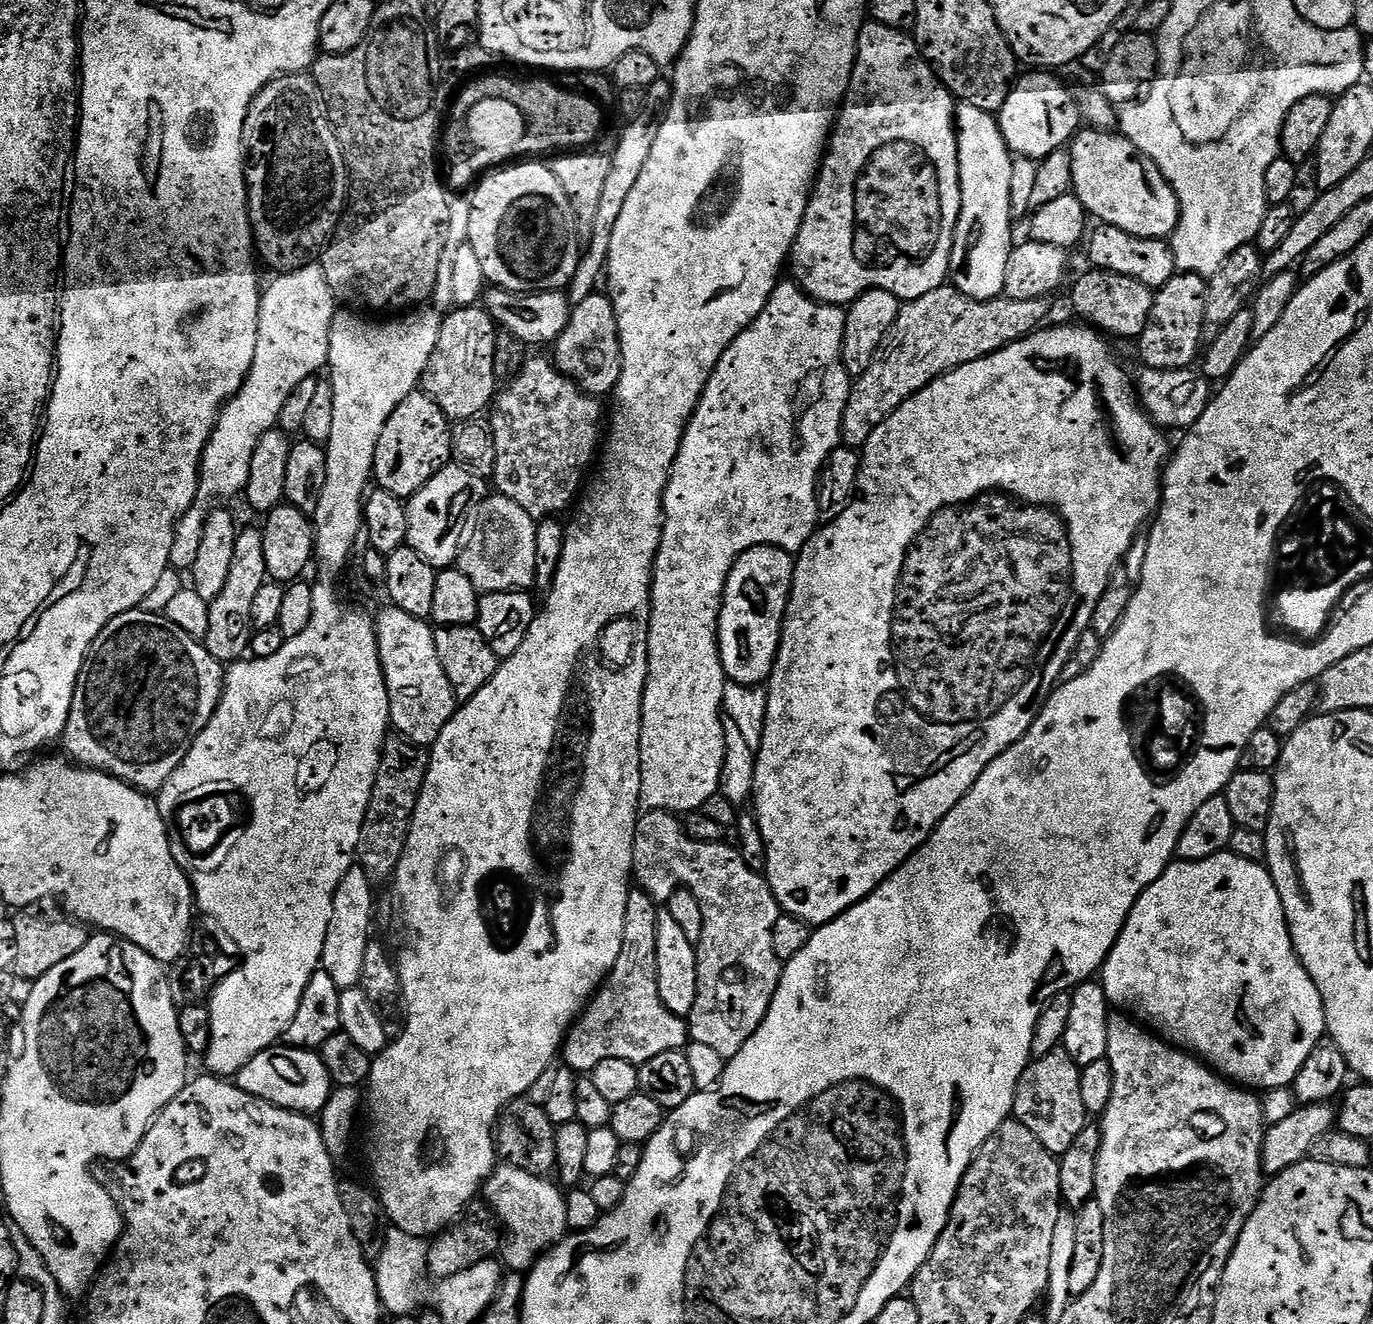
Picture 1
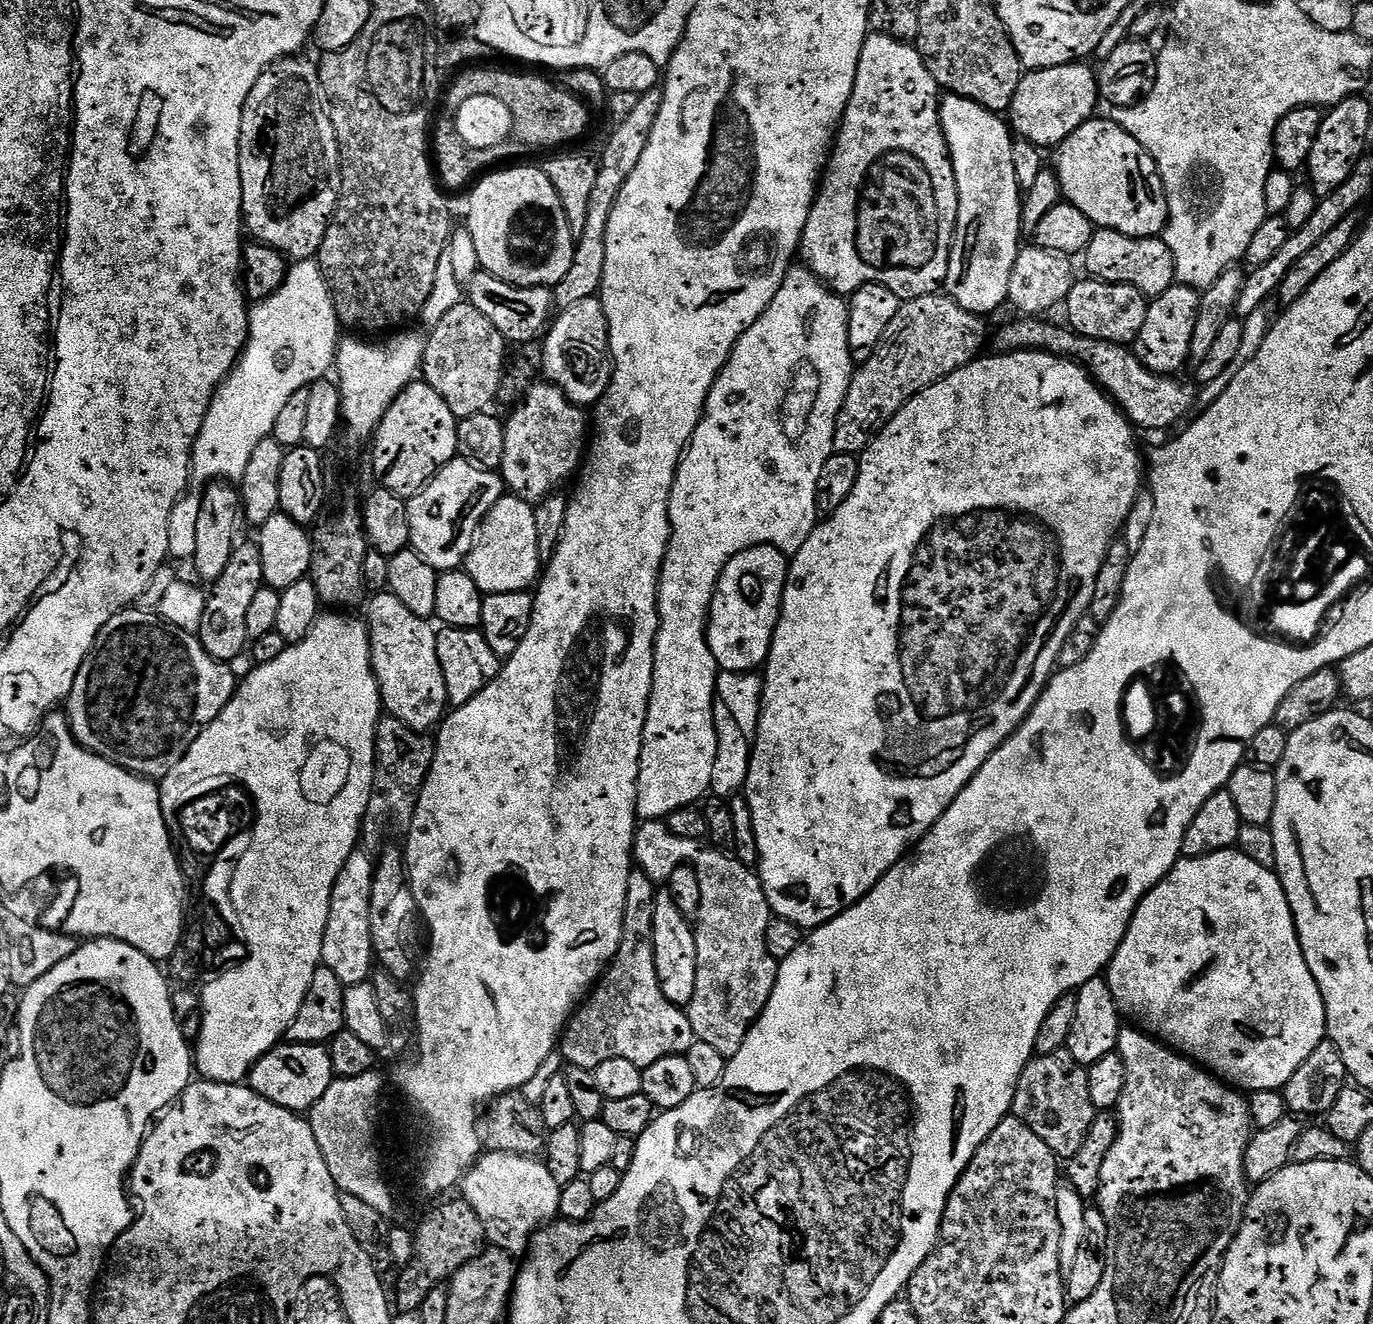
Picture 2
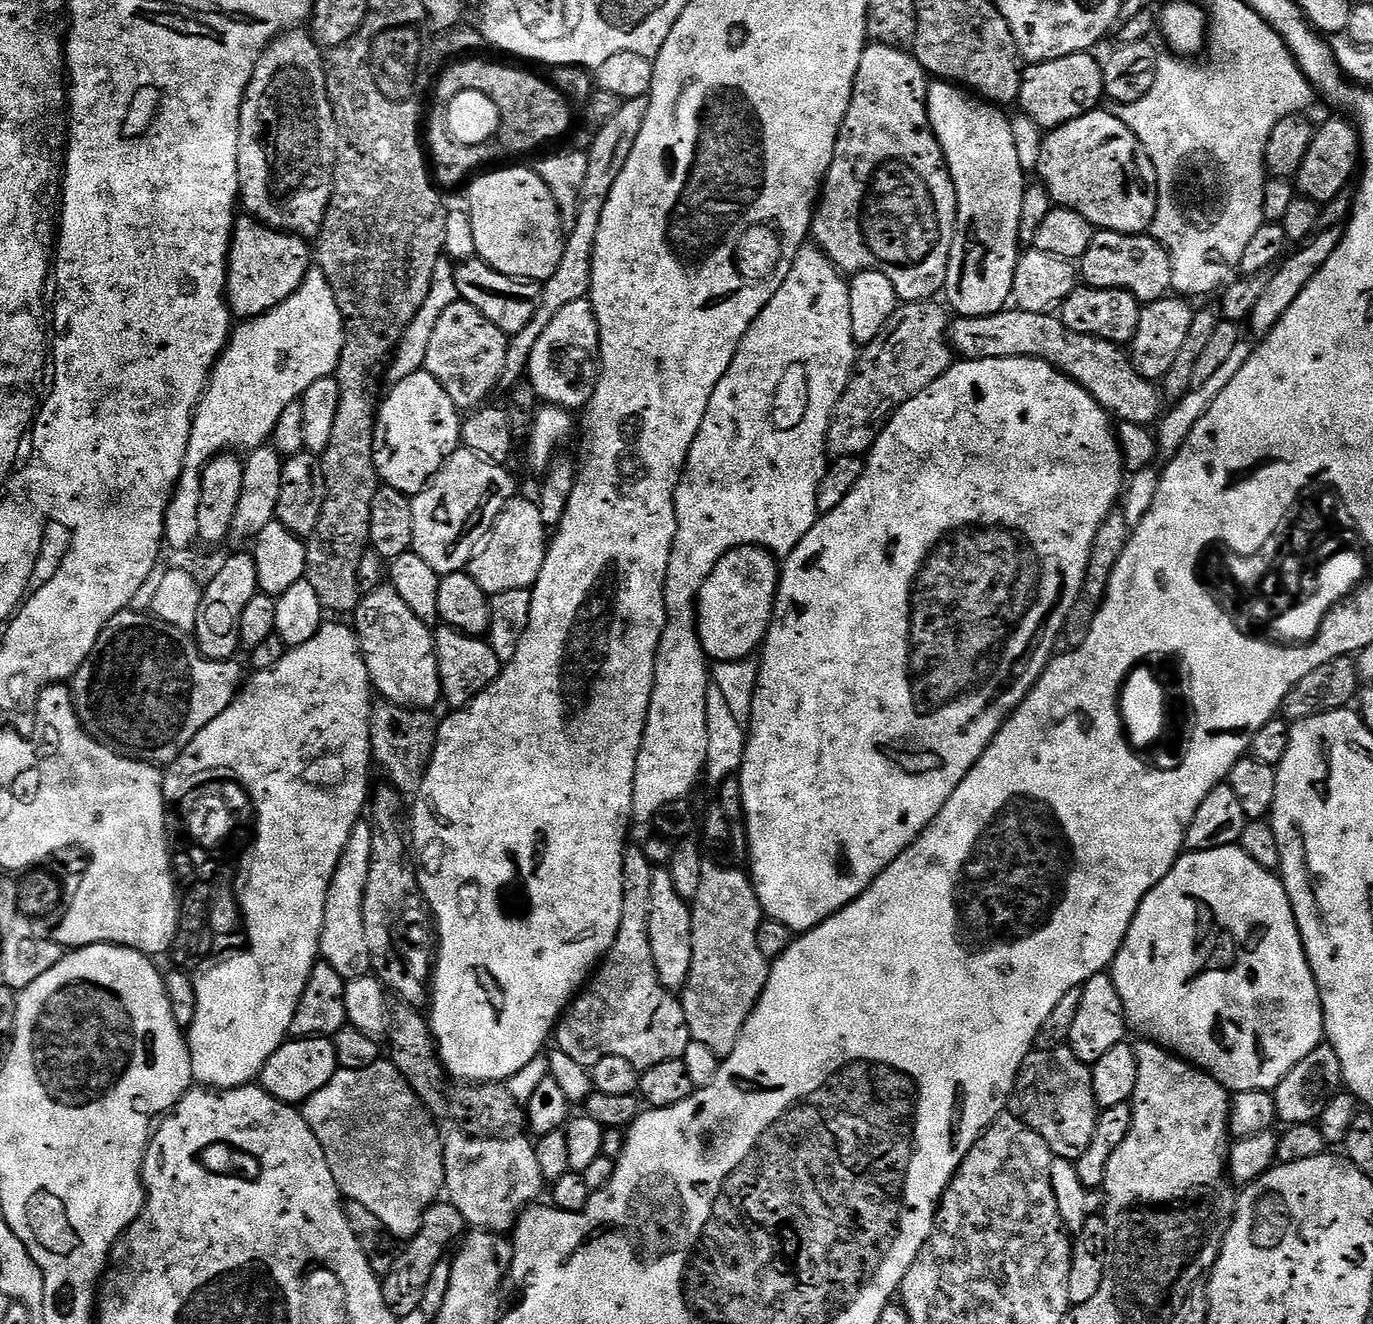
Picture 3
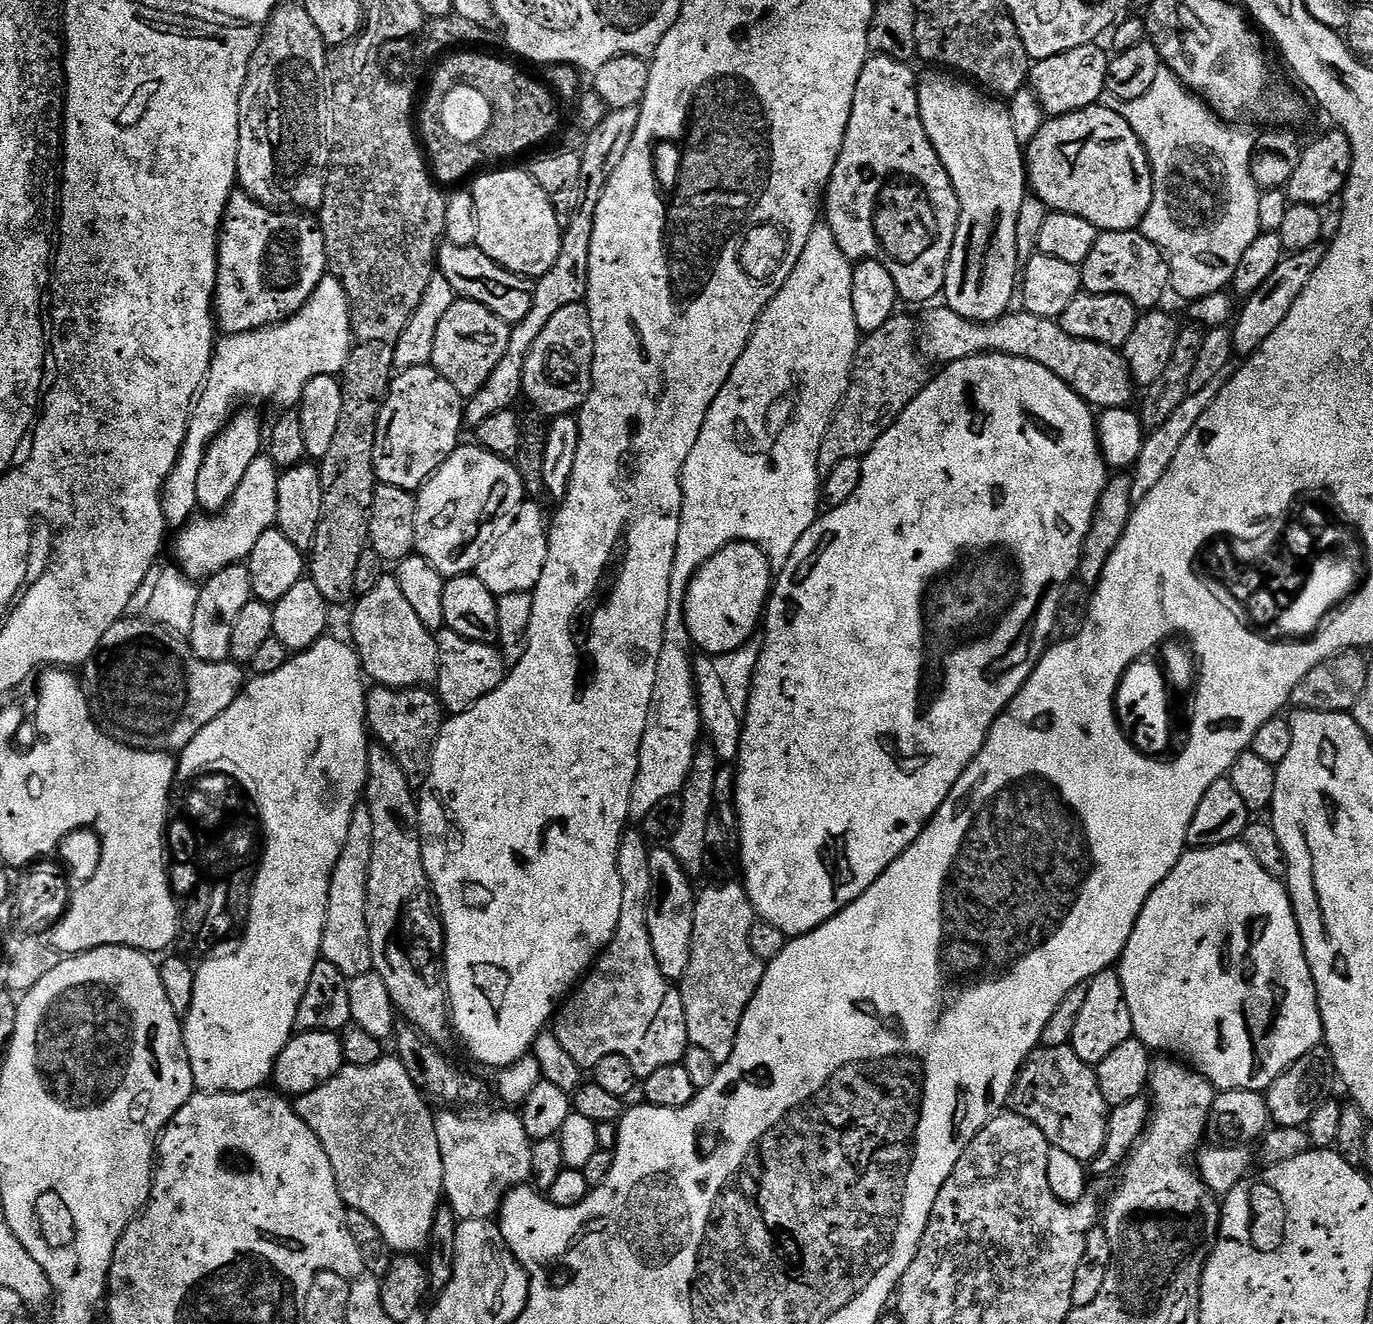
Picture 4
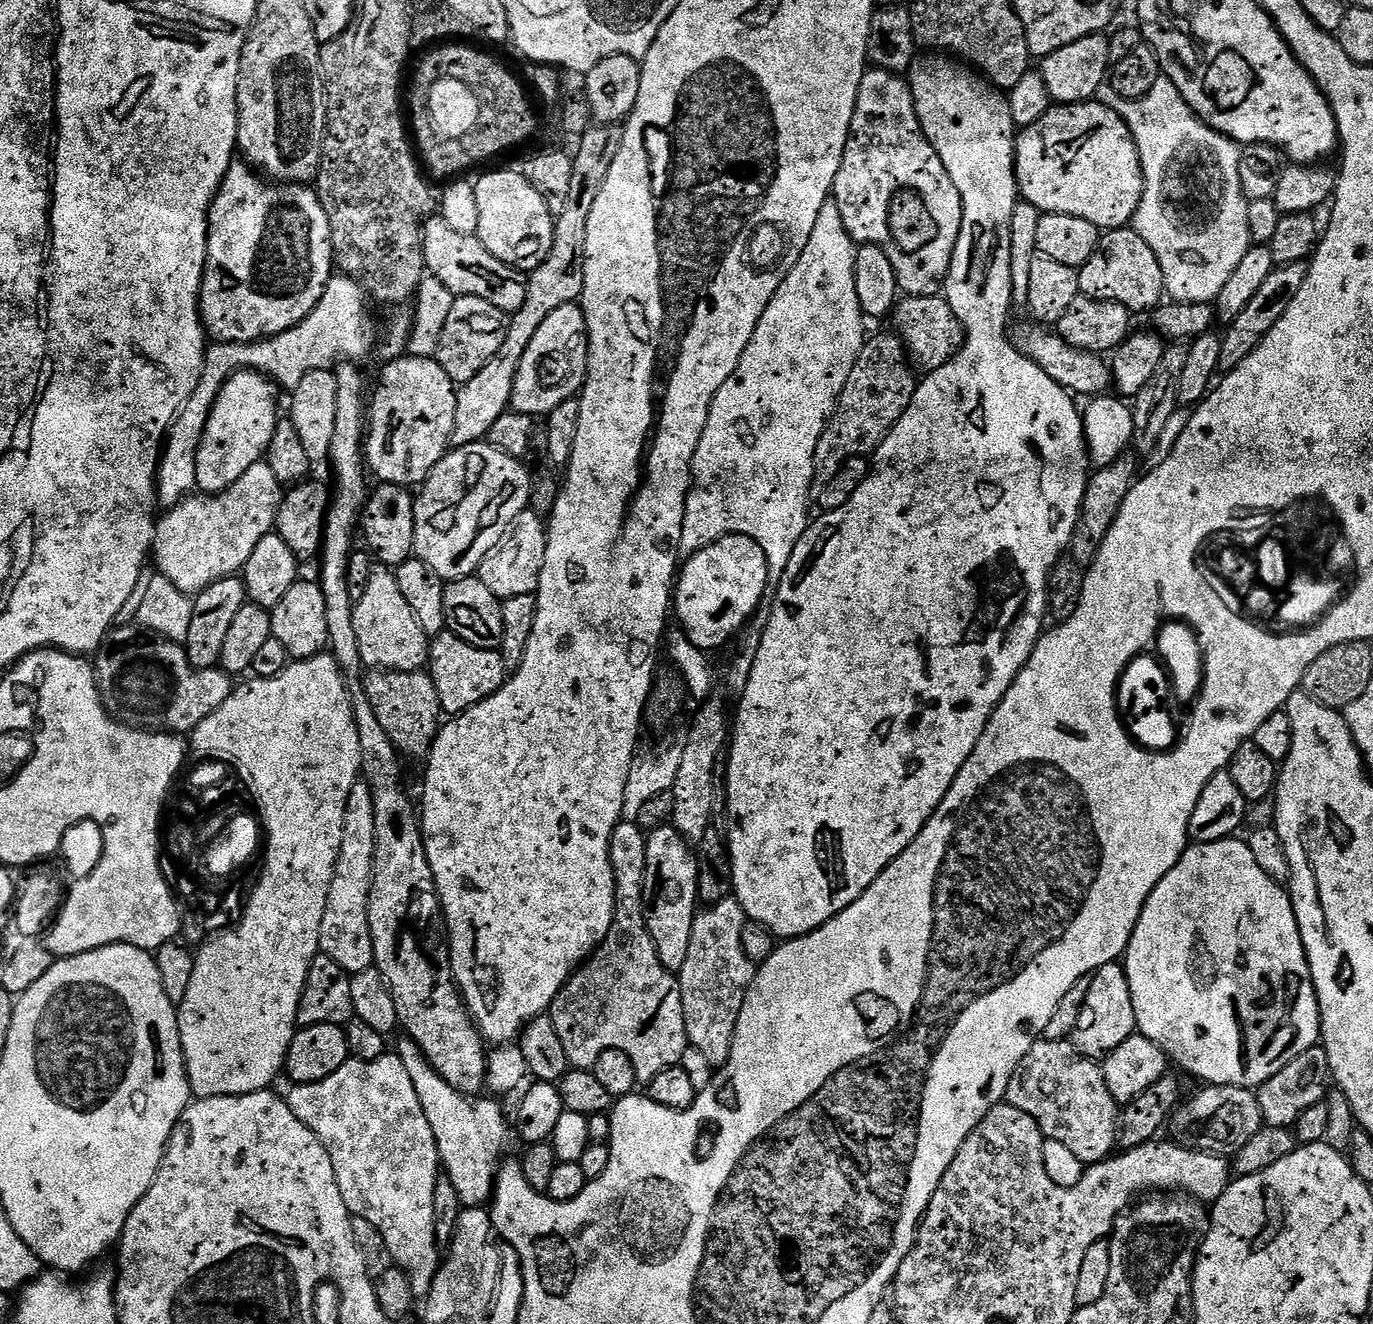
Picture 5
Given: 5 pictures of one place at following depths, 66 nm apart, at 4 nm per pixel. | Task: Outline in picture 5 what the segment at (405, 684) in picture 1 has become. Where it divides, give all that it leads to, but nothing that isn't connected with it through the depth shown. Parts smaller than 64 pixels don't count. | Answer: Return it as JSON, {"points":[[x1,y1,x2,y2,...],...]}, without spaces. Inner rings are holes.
{"points":[[373,571,370,586,366,586,366,594,355,601,352,617,354,634,358,634,360,662,365,669,419,672,427,665,430,638,422,630,422,626,418,626,418,618,414,618,414,610,410,610,406,598,402,598,395,571]]}

